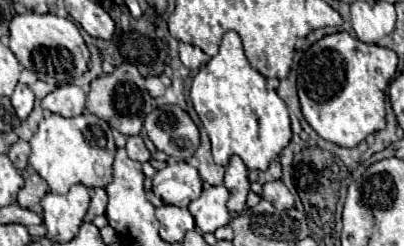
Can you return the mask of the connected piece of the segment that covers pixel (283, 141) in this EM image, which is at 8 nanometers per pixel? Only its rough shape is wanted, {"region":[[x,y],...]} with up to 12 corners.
{"region":[[235,31],[195,75],[191,103],[217,165],[267,171],[291,141]]}

